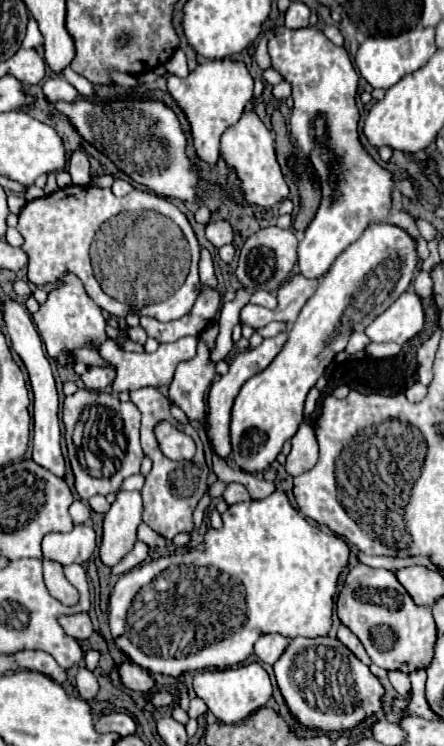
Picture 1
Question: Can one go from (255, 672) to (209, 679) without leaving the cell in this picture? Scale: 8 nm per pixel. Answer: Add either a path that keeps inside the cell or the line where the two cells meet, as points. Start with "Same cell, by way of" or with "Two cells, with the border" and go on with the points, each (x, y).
Same cell, by way of (232, 684)

